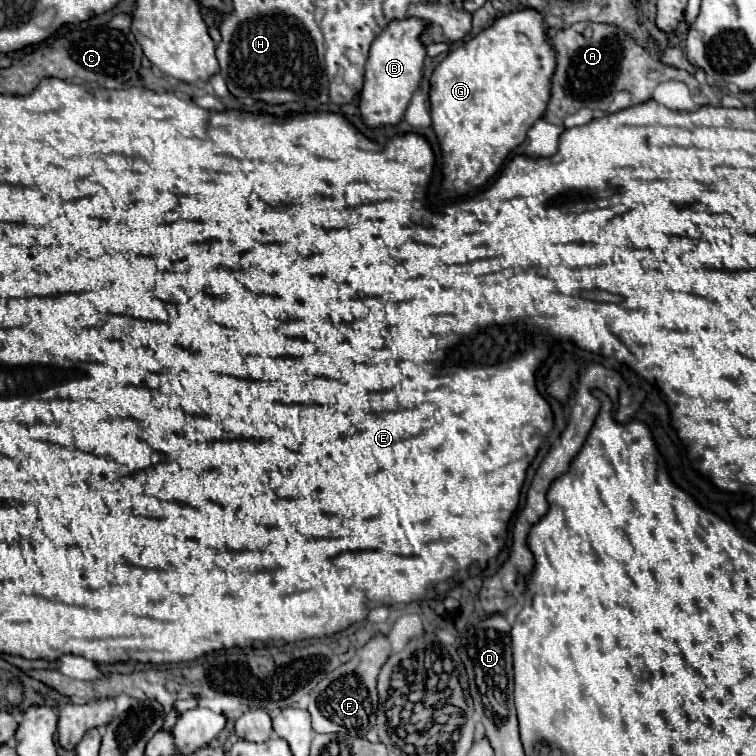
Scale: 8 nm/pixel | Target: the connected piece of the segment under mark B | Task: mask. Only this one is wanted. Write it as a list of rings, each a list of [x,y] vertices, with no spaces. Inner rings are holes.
[[[418,17],[394,19],[386,29],[376,37],[370,47],[370,57],[366,63],[366,79],[360,91],[360,113],[368,127],[396,125],[422,79],[422,65],[426,57],[426,45],[422,43],[422,33],[428,29],[428,23]]]

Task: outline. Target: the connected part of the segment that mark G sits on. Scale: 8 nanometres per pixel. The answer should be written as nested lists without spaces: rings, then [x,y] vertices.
[[[522,9],[500,15],[476,37],[452,49],[430,77],[430,113],[432,127],[442,149],[442,195],[464,195],[482,187],[504,163],[504,159],[526,141],[526,131],[544,115],[556,71],[556,51],[548,37],[544,15],[536,9]]]

